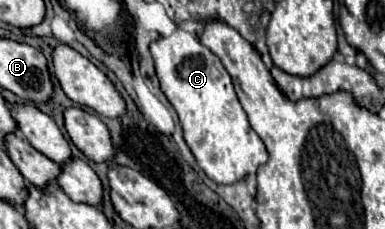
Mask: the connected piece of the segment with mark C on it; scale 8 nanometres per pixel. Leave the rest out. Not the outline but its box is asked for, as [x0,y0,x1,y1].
[150,28,268,184]

